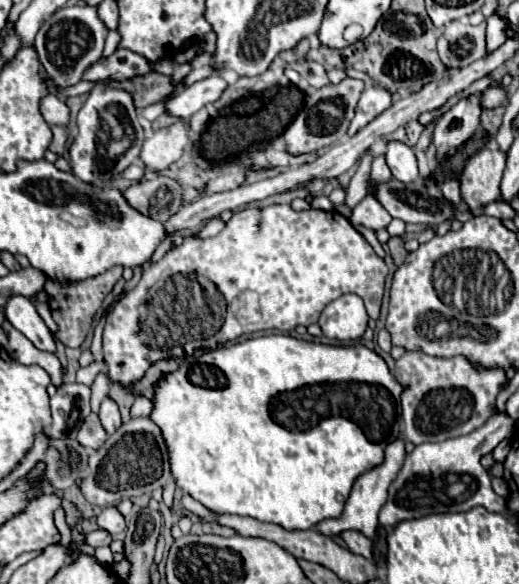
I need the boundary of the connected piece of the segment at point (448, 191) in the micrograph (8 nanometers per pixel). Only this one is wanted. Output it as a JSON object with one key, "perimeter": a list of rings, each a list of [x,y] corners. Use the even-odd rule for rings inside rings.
{"perimeter":[[[445,180],[441,184],[441,190],[445,194],[445,198],[449,198],[453,202],[453,206],[459,206],[461,202],[461,192],[459,192],[459,182],[457,180]]]}

